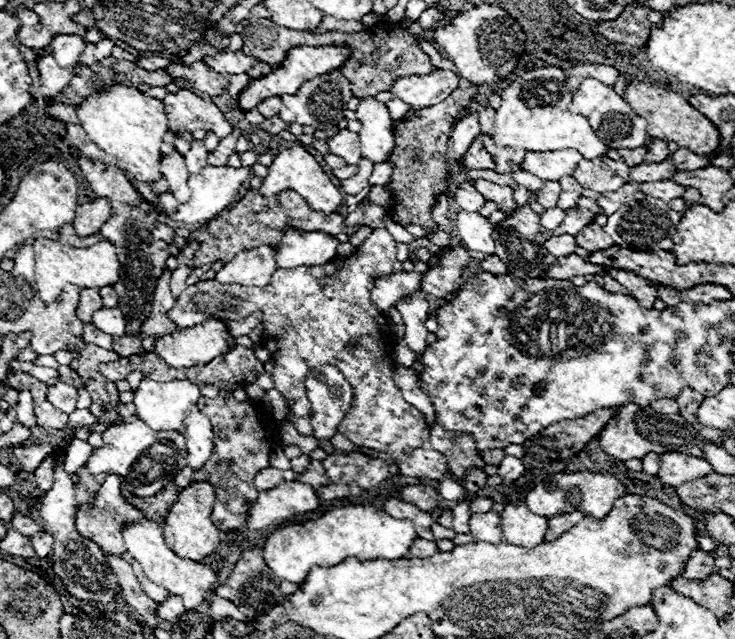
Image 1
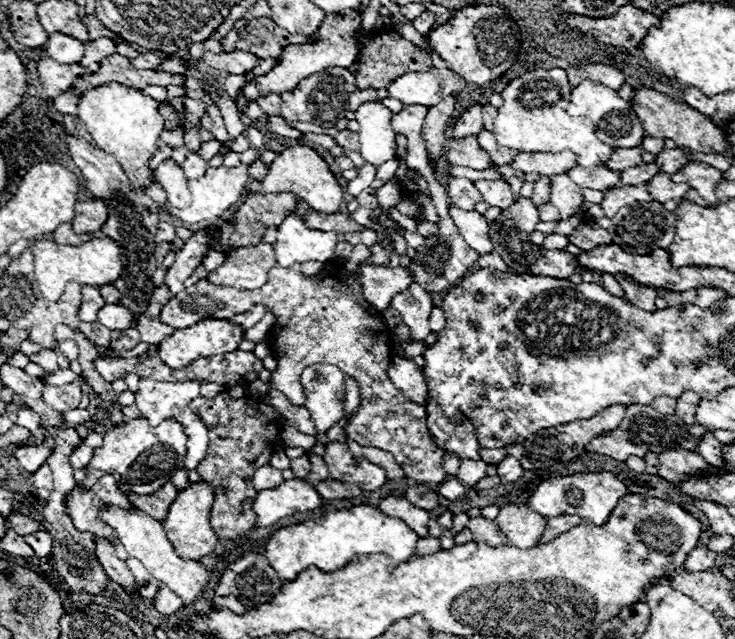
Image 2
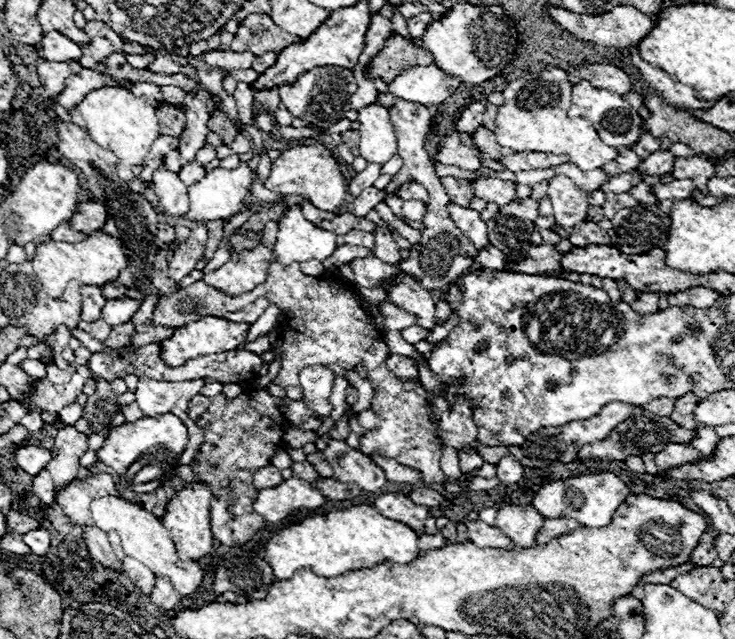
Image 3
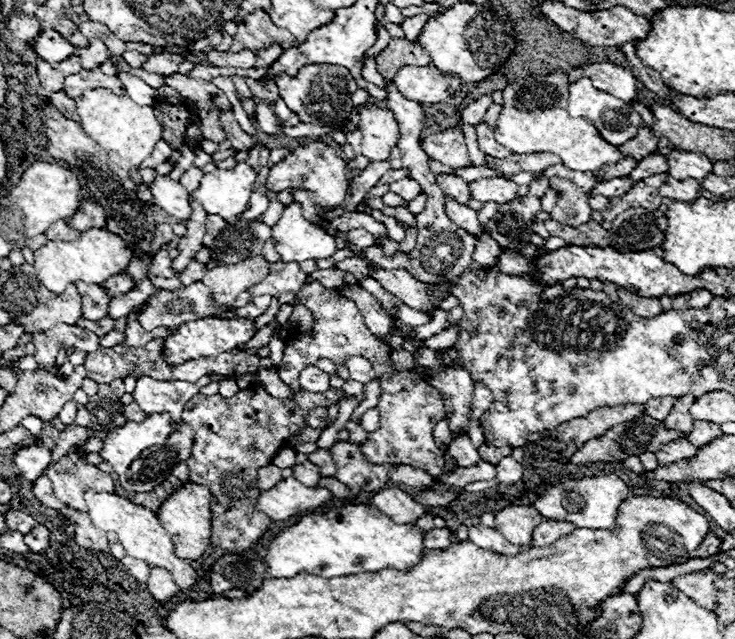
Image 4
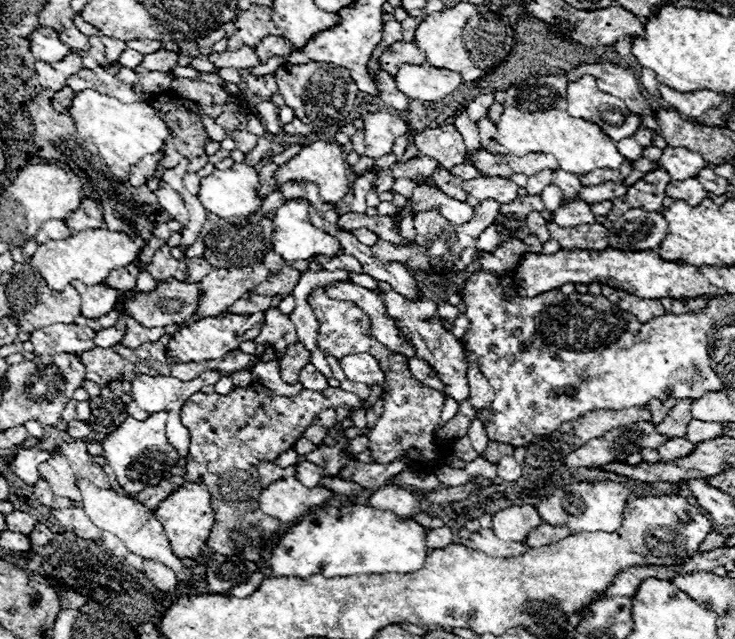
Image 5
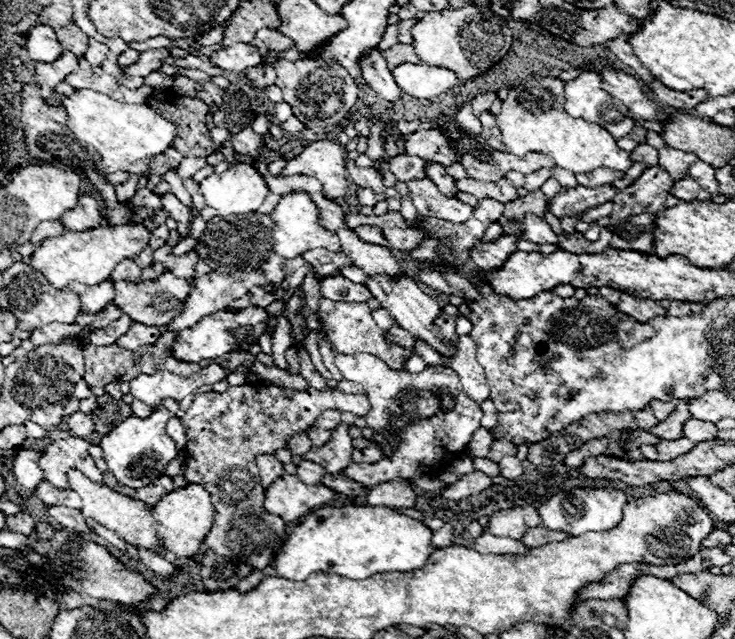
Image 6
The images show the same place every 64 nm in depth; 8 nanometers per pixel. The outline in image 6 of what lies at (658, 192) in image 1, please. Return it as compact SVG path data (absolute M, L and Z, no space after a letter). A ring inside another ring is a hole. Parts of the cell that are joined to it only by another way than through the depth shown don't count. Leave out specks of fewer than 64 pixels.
M682 178L682 180L676 180L672 184L672 196L676 196L678 200L692 200L692 202L698 202L698 200L710 200L710 194L692 178Z

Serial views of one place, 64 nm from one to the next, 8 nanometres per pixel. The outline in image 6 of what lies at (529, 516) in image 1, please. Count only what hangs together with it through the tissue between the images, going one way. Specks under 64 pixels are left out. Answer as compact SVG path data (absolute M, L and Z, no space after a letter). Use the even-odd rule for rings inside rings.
M524 506L524 508L510 508L504 512L492 514L486 530L494 536L506 536L506 538L520 540L524 532L534 526L542 526L538 510L532 506Z

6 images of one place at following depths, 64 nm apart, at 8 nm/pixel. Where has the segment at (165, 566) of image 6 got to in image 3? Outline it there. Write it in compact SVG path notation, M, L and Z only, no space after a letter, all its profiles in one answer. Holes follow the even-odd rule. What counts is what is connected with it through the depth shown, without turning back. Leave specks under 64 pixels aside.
M156 578L156 586L154 586L154 590L152 590L152 596L150 596L150 600L158 606L158 608L162 608L162 610L174 610L178 604L180 604L180 594L172 588L172 584L170 584L170 580L168 578Z

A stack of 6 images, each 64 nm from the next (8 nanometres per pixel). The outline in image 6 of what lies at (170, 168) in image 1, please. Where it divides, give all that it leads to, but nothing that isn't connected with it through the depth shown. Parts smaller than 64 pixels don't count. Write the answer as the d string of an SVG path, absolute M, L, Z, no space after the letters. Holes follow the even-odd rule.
M172 192L162 194L160 200L162 200L162 208L170 214L170 218L174 218L178 222L178 234L180 234L180 238L186 238L188 236L188 222L190 222L188 208Z

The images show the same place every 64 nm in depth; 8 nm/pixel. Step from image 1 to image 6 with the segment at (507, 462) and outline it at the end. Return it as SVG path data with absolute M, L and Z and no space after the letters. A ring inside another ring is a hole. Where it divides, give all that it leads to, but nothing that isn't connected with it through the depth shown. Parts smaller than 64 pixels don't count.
M504 456L498 464L500 464L500 476L504 476L506 480L514 480L514 478L522 476L522 472L524 472L524 468L516 460L516 456Z

